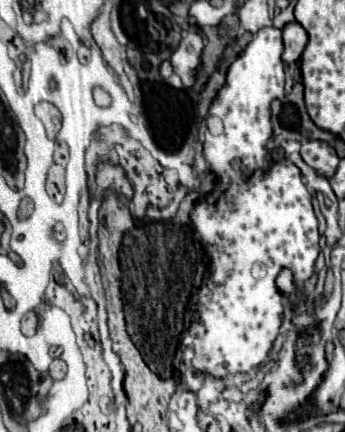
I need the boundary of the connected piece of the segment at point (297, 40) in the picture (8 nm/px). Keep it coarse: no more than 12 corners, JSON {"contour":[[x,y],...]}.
{"contour":[[298,22],[286,24],[284,54],[288,64],[302,56],[308,34]]}

